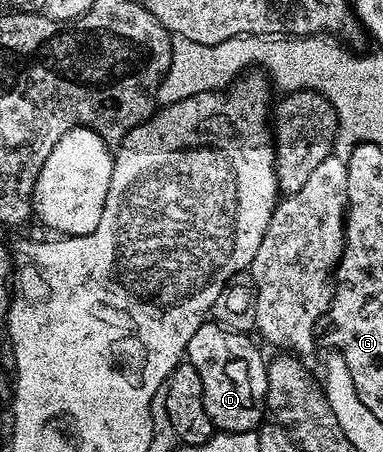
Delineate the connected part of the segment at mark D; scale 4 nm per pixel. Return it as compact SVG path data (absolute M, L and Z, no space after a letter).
M203 322L186 347L188 363L200 374L204 386L204 410L219 433L253 432L264 420L267 361L250 339L241 332L229 332L221 324Z

